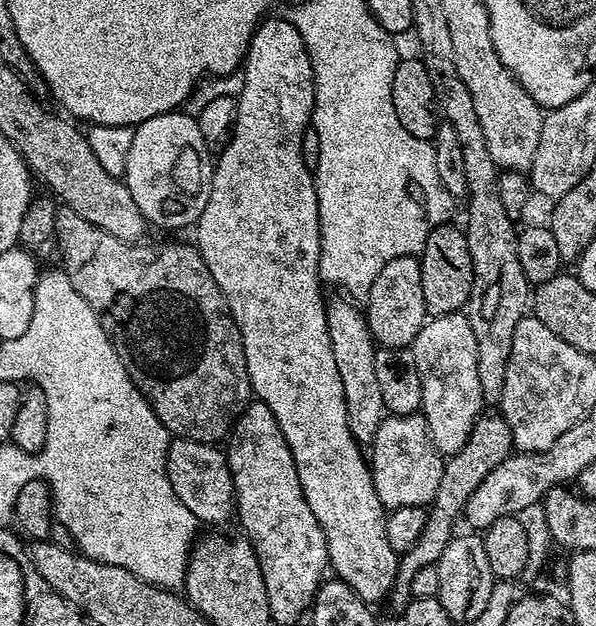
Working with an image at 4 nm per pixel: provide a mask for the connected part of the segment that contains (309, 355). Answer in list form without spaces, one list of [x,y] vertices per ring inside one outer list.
[[[267,16],[259,24],[258,29],[252,35],[250,46],[246,48],[244,68],[240,73],[242,90],[236,96],[237,109],[234,115],[233,133],[230,134],[230,140],[221,147],[216,157],[212,191],[208,195],[208,207],[204,207],[200,219],[196,222],[196,230],[198,229],[196,248],[204,259],[208,271],[212,271],[212,279],[216,279],[216,287],[220,287],[220,291],[224,295],[224,299],[234,316],[236,327],[240,327],[240,339],[244,343],[244,359],[248,363],[248,379],[250,380],[253,396],[265,403],[272,411],[272,415],[276,415],[276,423],[292,451],[292,459],[296,463],[296,475],[300,475],[300,487],[304,491],[304,499],[308,499],[308,507],[312,507],[312,515],[316,515],[316,519],[324,531],[329,568],[337,580],[348,583],[348,587],[352,587],[352,591],[356,591],[359,599],[374,607],[377,606],[377,601],[385,602],[389,598],[392,587],[396,583],[400,555],[396,551],[392,551],[392,547],[388,544],[386,538],[387,510],[380,503],[380,495],[376,495],[374,474],[367,454],[348,427],[344,386],[340,383],[340,371],[336,371],[336,358],[332,356],[332,343],[328,339],[326,301],[324,296],[322,297],[323,286],[320,284],[318,271],[320,239],[322,238],[320,235],[318,200],[316,199],[316,187],[314,186],[314,174],[311,166],[309,164],[306,166],[306,161],[302,158],[302,140],[308,137],[308,130],[311,128],[310,116],[314,110],[314,72],[312,71],[312,63],[308,59],[308,51],[304,47],[304,39],[300,35],[300,31],[296,31],[294,24],[285,16],[274,16]]]

